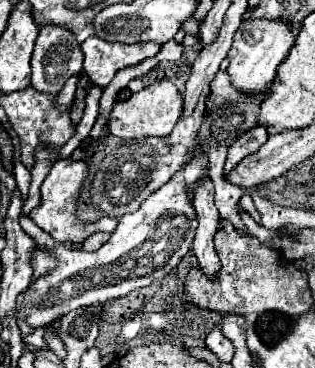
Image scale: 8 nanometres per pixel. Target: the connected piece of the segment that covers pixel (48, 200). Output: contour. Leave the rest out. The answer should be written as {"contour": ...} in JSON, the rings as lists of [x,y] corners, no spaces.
{"contour":[[[73,159],[55,161],[51,171],[47,173],[43,185],[41,185],[41,203],[33,209],[33,213],[29,213],[29,217],[41,229],[45,229],[53,239],[57,239],[61,243],[83,243],[95,231],[113,233],[113,229],[117,229],[115,227],[117,221],[111,217],[103,217],[91,225],[85,225],[75,217],[75,199],[79,195],[79,187],[85,181],[85,177],[87,177],[87,165],[83,161],[73,161]]]}

